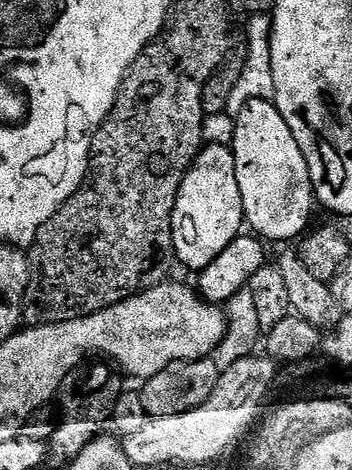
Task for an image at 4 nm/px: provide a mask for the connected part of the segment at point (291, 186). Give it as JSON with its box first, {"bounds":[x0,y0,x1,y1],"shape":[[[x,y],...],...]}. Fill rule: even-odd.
{"bounds":[230,99,318,242],"shape":[[[271,99],[262,100],[252,100],[248,105],[246,105],[245,110],[234,124],[234,135],[230,141],[230,147],[232,153],[236,155],[236,173],[238,174],[238,182],[240,183],[240,189],[242,190],[242,196],[244,198],[244,214],[249,225],[252,224],[256,229],[254,229],[255,235],[257,237],[263,238],[265,241],[271,242],[271,240],[293,240],[293,242],[299,241],[301,237],[309,231],[310,225],[308,223],[312,220],[312,207],[317,207],[318,196],[314,191],[312,192],[312,172],[308,169],[308,164],[310,164],[309,157],[304,155],[304,149],[300,147],[300,144],[292,144],[294,136],[288,136],[288,128],[284,128],[286,118],[280,109],[276,107],[275,103]]]}

